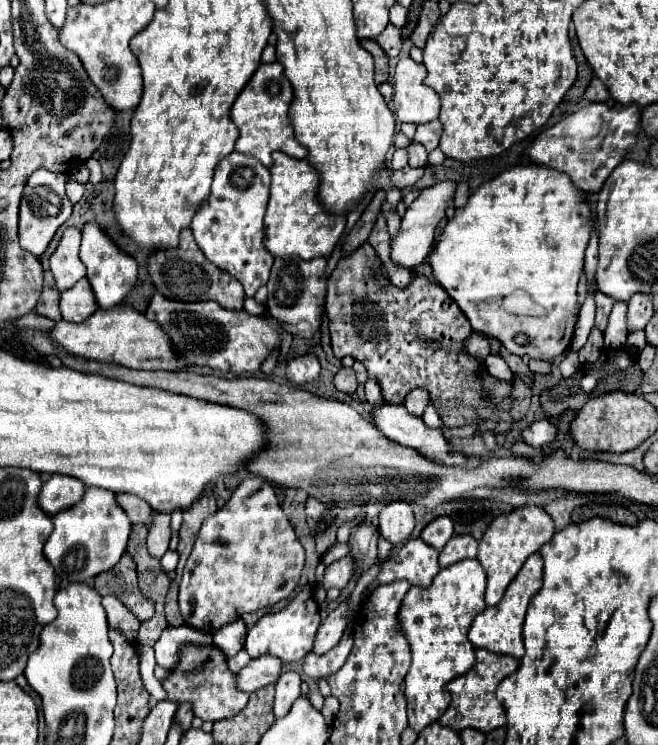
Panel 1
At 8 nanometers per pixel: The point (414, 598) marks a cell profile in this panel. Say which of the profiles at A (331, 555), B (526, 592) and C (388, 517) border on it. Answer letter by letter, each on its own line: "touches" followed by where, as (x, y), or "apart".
A: apart
B: touches (470, 626)
C: apart

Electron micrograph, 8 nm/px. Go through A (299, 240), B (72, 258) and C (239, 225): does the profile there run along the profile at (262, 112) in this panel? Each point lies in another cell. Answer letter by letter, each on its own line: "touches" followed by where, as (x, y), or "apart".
A: touches (286, 155)
B: apart
C: touches (251, 156)

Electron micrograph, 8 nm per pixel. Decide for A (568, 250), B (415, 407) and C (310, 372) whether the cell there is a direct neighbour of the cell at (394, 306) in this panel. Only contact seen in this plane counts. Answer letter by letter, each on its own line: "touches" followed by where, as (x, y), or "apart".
A: touches (456, 305)
B: touches (414, 390)
C: apart

